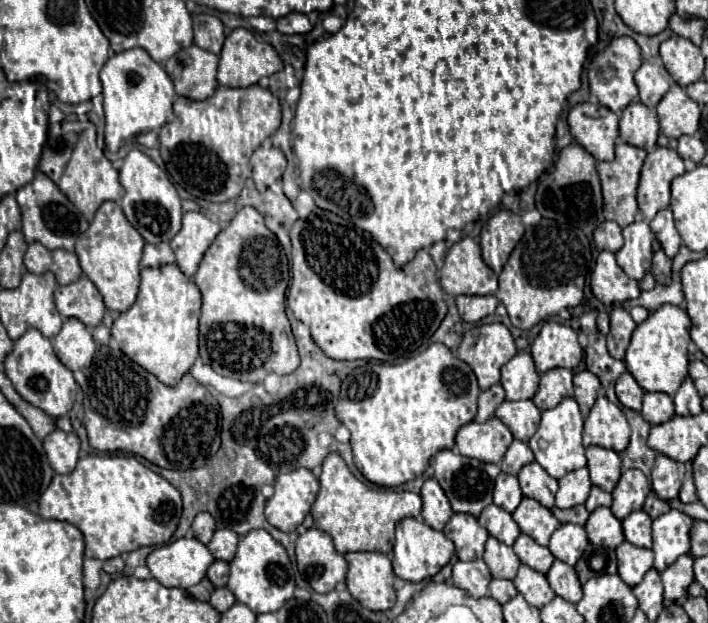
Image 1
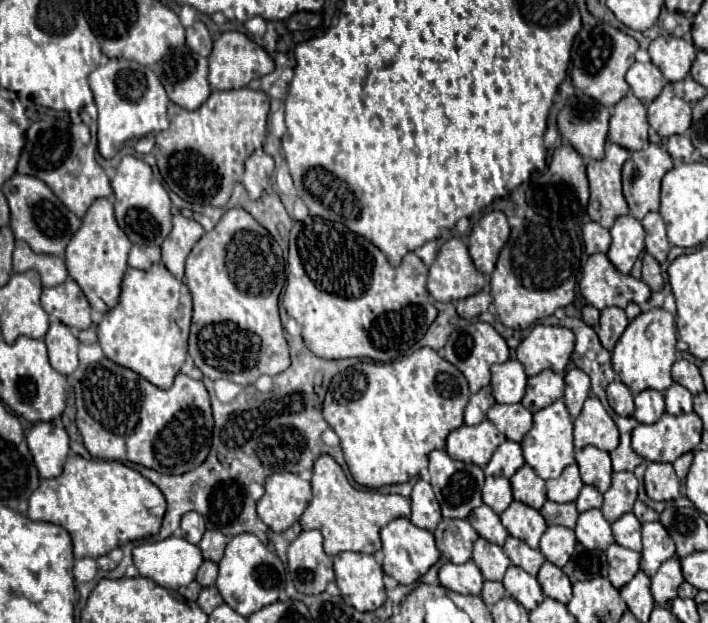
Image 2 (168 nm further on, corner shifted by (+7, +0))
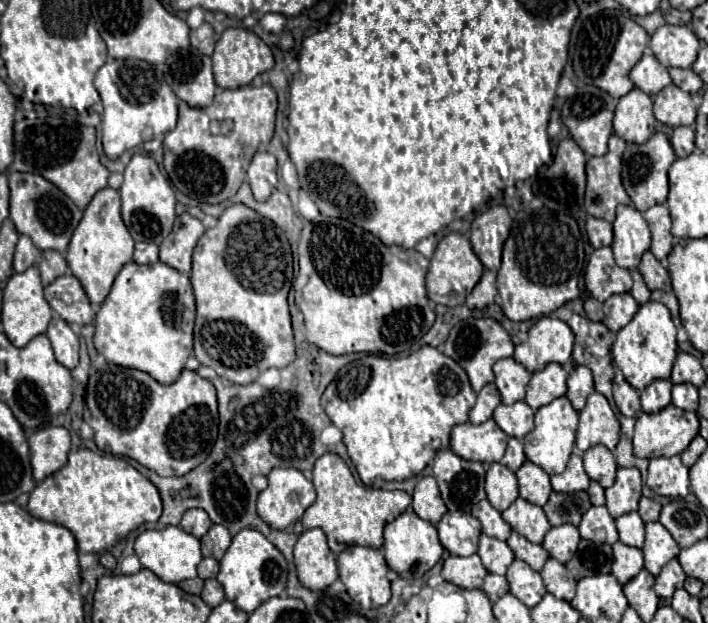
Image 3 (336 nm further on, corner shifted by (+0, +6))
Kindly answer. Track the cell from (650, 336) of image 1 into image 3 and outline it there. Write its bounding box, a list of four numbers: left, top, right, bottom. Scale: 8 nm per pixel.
[612,301,678,391]

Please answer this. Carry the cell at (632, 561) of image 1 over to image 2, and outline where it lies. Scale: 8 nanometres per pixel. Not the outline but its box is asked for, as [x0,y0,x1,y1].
[605,543,641,589]

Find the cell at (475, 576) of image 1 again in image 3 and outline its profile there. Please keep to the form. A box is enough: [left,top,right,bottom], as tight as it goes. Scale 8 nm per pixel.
[442,555,488,589]

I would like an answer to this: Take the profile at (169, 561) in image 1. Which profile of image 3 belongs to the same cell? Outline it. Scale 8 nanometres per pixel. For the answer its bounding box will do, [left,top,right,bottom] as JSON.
[134,527,202,583]

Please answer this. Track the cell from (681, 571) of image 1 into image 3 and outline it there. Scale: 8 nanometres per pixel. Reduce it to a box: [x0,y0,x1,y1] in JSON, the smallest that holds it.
[654,559,686,599]

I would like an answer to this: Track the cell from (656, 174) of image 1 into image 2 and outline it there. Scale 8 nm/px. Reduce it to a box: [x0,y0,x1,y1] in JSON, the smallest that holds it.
[623,143,673,221]

